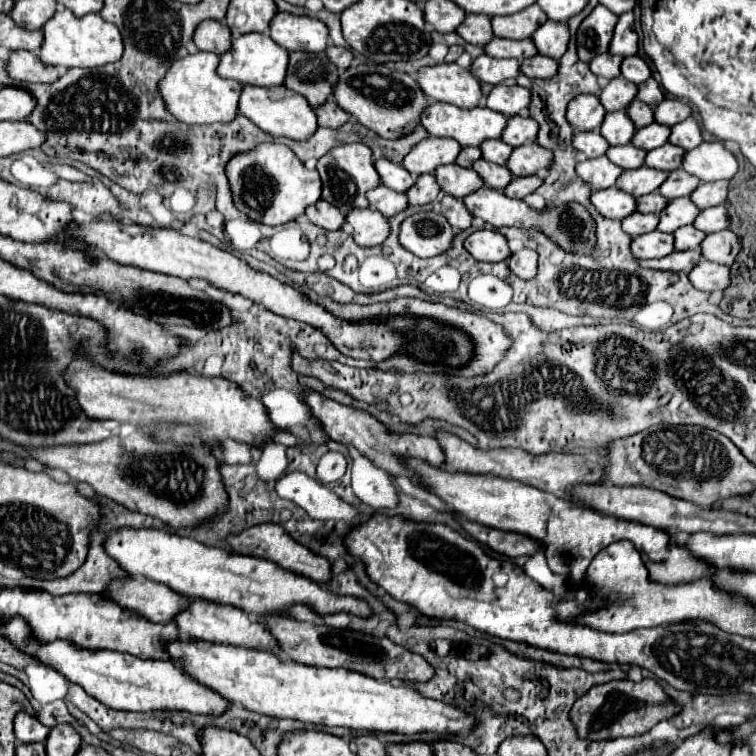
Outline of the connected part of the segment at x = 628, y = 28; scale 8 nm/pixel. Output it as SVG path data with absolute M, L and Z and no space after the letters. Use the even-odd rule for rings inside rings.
M626 12L620 16L614 38L610 44L610 52L618 56L636 56L638 54L638 34L634 30L634 14Z

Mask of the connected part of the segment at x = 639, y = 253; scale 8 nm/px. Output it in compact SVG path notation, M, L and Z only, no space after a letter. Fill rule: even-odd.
M658 230L650 234L636 236L632 240L632 252L636 258L662 258L674 252L674 236L662 234Z

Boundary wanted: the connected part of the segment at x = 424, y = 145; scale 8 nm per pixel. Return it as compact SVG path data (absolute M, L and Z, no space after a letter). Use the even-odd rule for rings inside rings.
M428 136L416 148L412 148L412 152L404 158L402 166L410 170L414 176L422 176L434 172L438 166L454 164L460 148L462 146L456 140Z

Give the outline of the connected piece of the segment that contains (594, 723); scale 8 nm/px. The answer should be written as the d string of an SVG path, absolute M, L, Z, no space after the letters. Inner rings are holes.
M644 678L642 682L614 680L608 684L594 686L588 690L588 694L578 698L570 710L570 718L576 724L580 738L614 740L620 736L644 734L658 722L676 716L680 710L682 708L674 704L674 700L670 700L662 686L652 678Z

